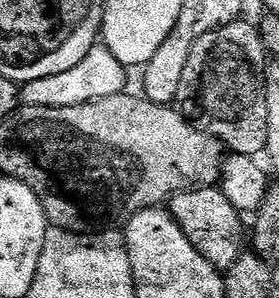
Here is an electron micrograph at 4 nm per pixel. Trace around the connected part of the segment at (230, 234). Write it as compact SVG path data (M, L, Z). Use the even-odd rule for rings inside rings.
M206 186L204 190L184 190L170 199L169 209L176 224L189 236L193 248L220 272L225 272L245 252L244 215L223 195L222 189Z

